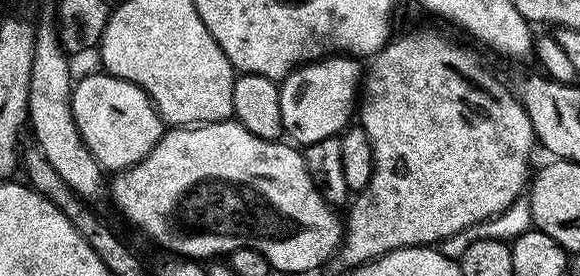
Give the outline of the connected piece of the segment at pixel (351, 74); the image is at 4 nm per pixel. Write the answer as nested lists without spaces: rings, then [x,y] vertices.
[[[331,56],[294,70],[279,87],[283,131],[302,146],[339,135],[351,121],[350,112],[353,106],[355,109],[363,76],[361,61],[349,56]]]

